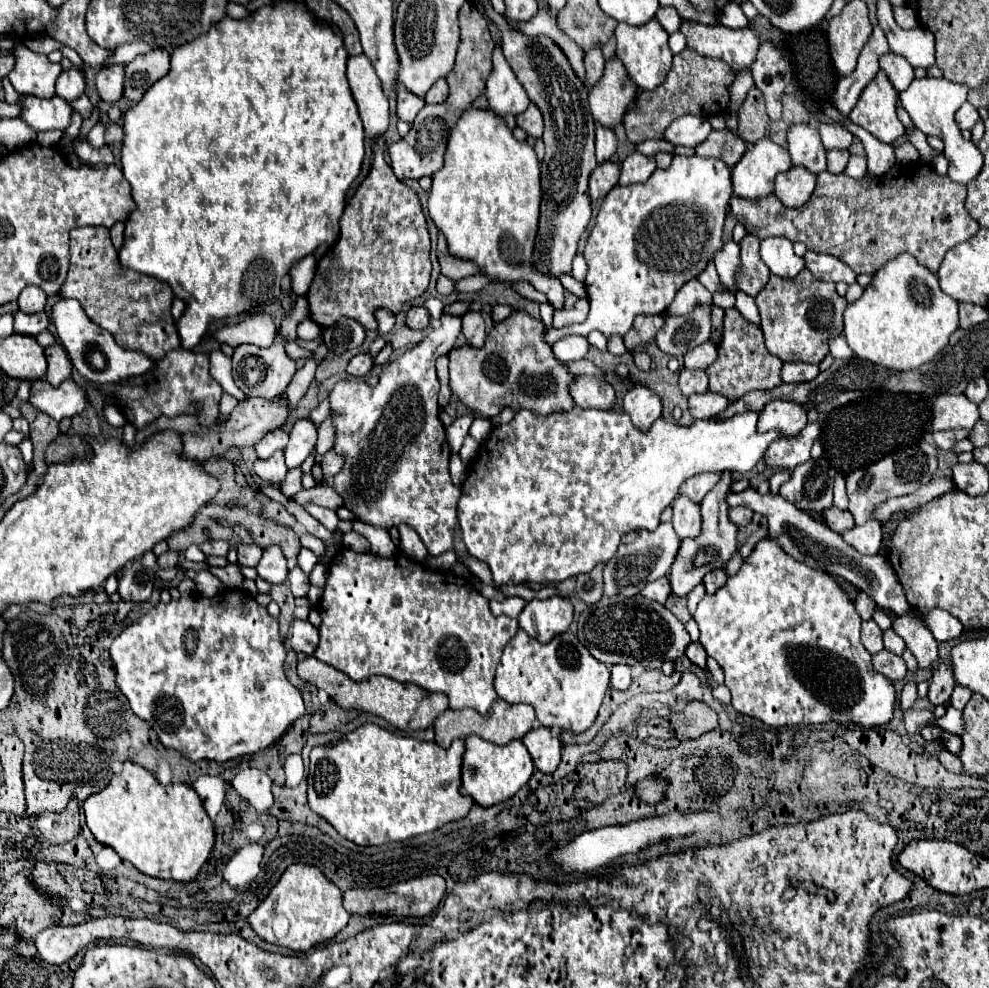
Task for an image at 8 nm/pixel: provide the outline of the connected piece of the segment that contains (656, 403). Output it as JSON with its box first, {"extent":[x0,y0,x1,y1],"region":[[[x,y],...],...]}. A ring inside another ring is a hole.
{"extent":[624,385,662,431],"region":[[[636,385],[624,397],[624,411],[632,417],[632,423],[638,429],[648,431],[650,425],[662,415],[662,401],[648,387]]]}

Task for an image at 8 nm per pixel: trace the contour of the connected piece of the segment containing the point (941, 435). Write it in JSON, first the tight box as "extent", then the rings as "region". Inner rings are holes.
{"extent":[934,429,972,449],"region":[[[948,429],[948,431],[936,431],[934,433],[934,443],[940,449],[952,449],[956,441],[966,439],[972,431],[970,429]]]}

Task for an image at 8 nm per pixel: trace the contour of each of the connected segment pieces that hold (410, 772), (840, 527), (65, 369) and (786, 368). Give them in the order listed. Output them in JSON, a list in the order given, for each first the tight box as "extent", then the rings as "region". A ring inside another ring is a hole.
[{"extent":[308,723,474,845],"region":[[[364,723],[336,743],[312,747],[308,767],[308,807],[356,845],[382,845],[388,841],[404,841],[412,835],[432,833],[450,821],[464,819],[474,805],[472,797],[460,791],[462,753],[462,739],[456,739],[448,749],[442,749],[436,743],[400,737],[374,723]]]},{"extent":[824,506,855,534],"region":[[[835,506],[824,511],[824,519],[826,519],[826,523],[833,531],[840,534],[855,525],[855,520],[848,510],[841,510]]]},{"extent":[44,345,72,385],"region":[[[52,345],[52,347],[46,347],[46,361],[48,361],[48,367],[46,367],[46,375],[44,379],[50,383],[50,385],[60,385],[66,377],[72,375],[72,363],[66,355],[66,351],[62,349],[62,345]]]},{"extent":[780,363,818,383],"region":[[[784,363],[780,369],[780,377],[784,383],[802,383],[812,381],[818,375],[818,365],[808,363]]]}]

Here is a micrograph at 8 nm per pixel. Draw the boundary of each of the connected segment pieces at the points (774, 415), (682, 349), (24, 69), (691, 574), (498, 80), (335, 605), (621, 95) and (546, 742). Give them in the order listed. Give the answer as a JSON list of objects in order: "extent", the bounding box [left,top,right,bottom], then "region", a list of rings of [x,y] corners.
[{"extent":[758,399,808,437],"region":[[[774,399],[760,411],[758,427],[760,427],[760,431],[780,429],[784,437],[794,437],[796,433],[800,433],[804,429],[806,421],[808,421],[808,417],[806,417],[806,409],[802,405],[796,405],[792,401]]]},{"extent":[656,305,712,357],"region":[[[700,305],[700,309],[694,309],[684,317],[668,315],[664,327],[656,333],[658,347],[668,355],[682,357],[690,349],[708,341],[712,331],[710,311],[712,305]]]},{"extent":[8,43,62,99],"region":[[[22,43],[14,47],[16,65],[8,73],[8,79],[12,87],[20,95],[34,95],[42,99],[50,99],[56,95],[56,79],[62,73],[62,67],[58,63],[48,61],[46,55],[32,53]]]},{"extent":[670,471,738,597],"region":[[[728,471],[722,473],[722,481],[704,497],[700,503],[700,513],[702,513],[702,531],[700,537],[694,539],[682,539],[680,549],[676,553],[676,561],[672,563],[670,569],[670,589],[674,597],[684,597],[688,595],[710,569],[724,567],[730,559],[730,555],[738,549],[736,541],[736,525],[732,525],[729,519],[729,507],[724,501],[724,495],[730,491],[732,477]]]},{"extent":[486,47,530,115],"region":[[[496,47],[492,53],[492,73],[486,81],[486,95],[490,109],[498,115],[520,115],[530,105],[524,87],[520,85],[516,73],[504,59],[500,47]]]},{"extent":[314,547,518,715],"region":[[[338,547],[332,557],[328,585],[316,611],[322,623],[318,627],[320,645],[314,657],[322,663],[346,673],[354,681],[360,681],[360,677],[386,675],[402,683],[414,683],[426,691],[448,695],[448,709],[472,707],[482,715],[488,713],[498,699],[494,691],[494,671],[504,645],[518,631],[516,619],[492,615],[488,599],[484,599],[470,581],[456,577],[452,571],[432,571],[400,553],[384,559],[374,553],[356,553],[348,547]]]},{"extent":[588,55,636,129],"region":[[[614,55],[606,61],[604,75],[596,83],[596,87],[588,95],[590,111],[596,119],[596,123],[614,129],[622,123],[626,107],[634,101],[636,87],[632,85],[624,65],[620,65],[620,59]]]},{"extent":[522,727,562,773],"region":[[[532,727],[526,737],[522,739],[522,743],[526,745],[534,767],[540,769],[542,773],[552,773],[562,759],[562,743],[556,731],[548,729],[548,727]]]}]

